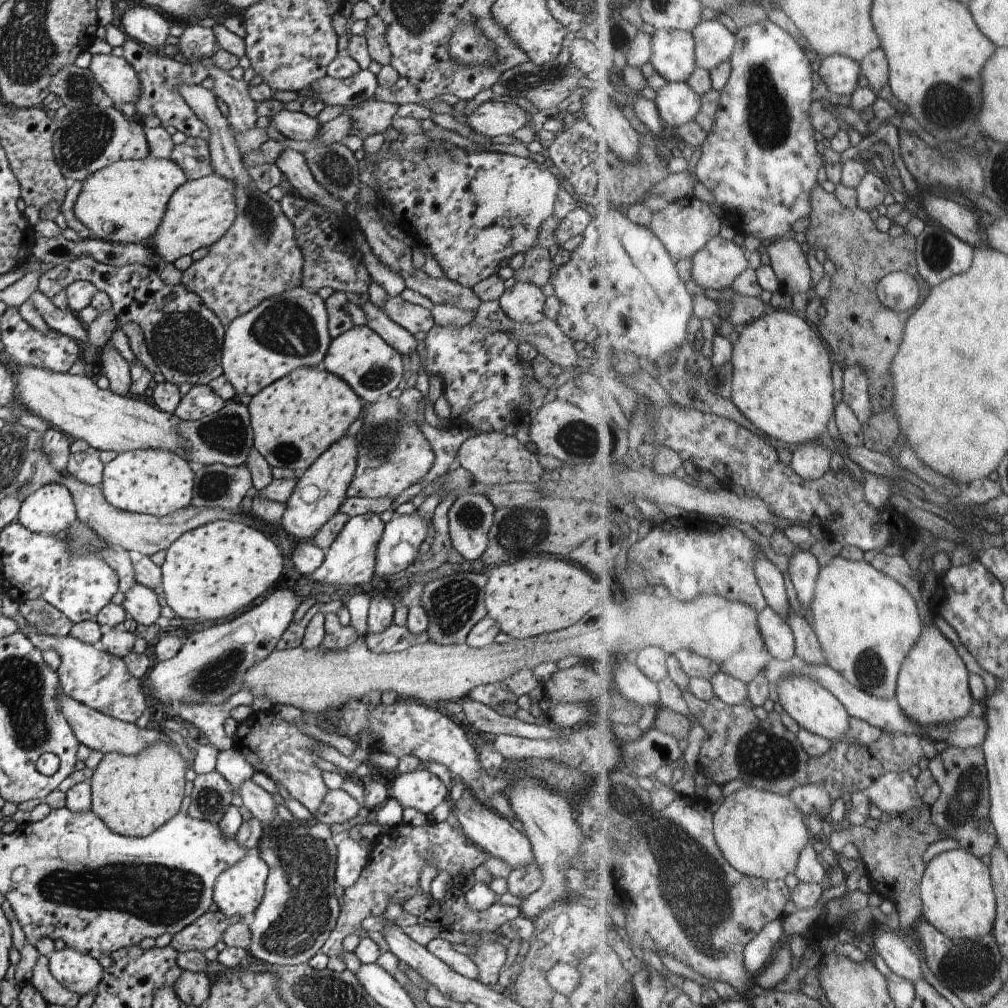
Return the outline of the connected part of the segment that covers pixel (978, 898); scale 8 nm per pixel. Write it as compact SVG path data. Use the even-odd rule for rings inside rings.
M962 846L944 851L929 862L922 898L925 902L924 920L930 921L950 938L977 939L995 932L1000 909L992 867Z

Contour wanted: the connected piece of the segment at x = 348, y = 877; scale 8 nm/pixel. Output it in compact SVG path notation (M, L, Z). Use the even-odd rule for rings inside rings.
M352 836L343 839L337 845L336 882L346 889L352 886L362 870L368 864L372 842L362 836L362 842L356 842Z

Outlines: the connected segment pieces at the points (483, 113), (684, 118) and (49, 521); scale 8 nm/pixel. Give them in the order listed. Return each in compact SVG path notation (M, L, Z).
M486 101L466 116L466 124L488 137L511 135L526 124L526 114L516 103Z
M670 82L657 92L656 102L664 120L674 127L694 122L704 110L704 98L689 82Z
M50 482L21 502L17 521L34 533L58 535L76 520L75 502L63 483Z

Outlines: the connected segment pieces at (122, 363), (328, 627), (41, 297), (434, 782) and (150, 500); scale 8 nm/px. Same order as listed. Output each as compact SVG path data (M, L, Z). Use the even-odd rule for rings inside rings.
M110 341L102 347L101 352L99 375L104 375L108 378L109 389L112 392L118 393L120 396L128 396L131 385L129 363L110 344Z
M316 603L310 610L312 610L312 612L318 610L318 612L326 613L325 636L323 640L320 641L318 648L322 648L322 650L346 650L348 646L354 644L354 642L361 637L361 635L352 628L351 623L342 626L338 615L332 612L332 610L327 611L324 603Z
M39 290L32 292L32 296L29 299L49 328L61 332L83 344L88 342L86 326L70 310L64 311L59 309L53 304L50 298Z
M424 766L397 776L388 785L390 796L400 802L403 810L414 808L424 816L430 816L436 806L449 798L450 787Z
M132 450L105 465L100 486L106 500L117 509L166 516L190 505L195 468L184 456L168 450Z

